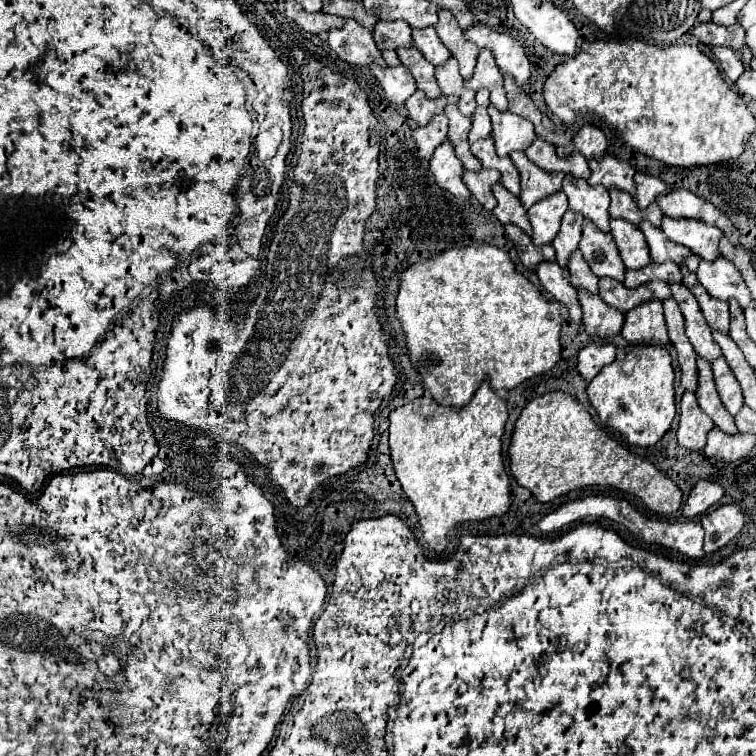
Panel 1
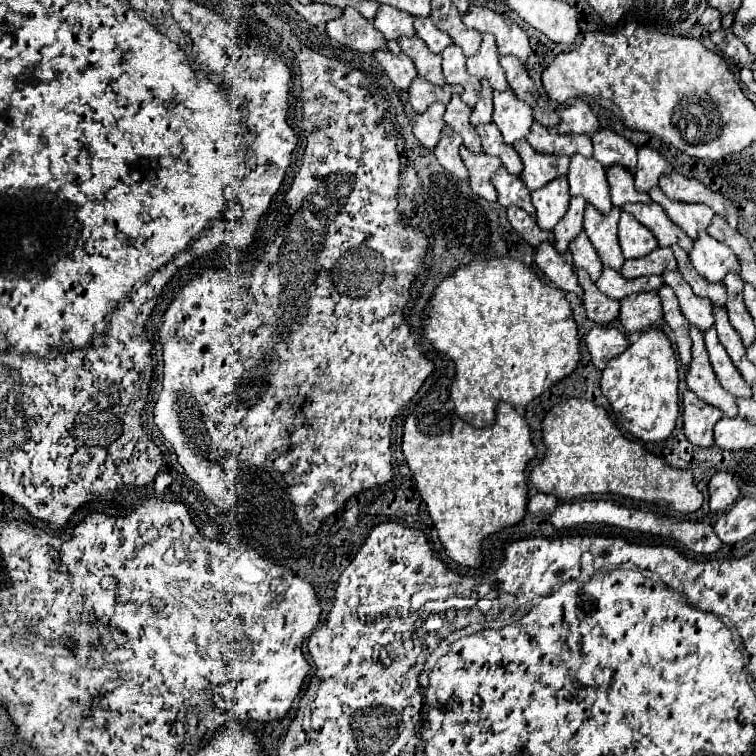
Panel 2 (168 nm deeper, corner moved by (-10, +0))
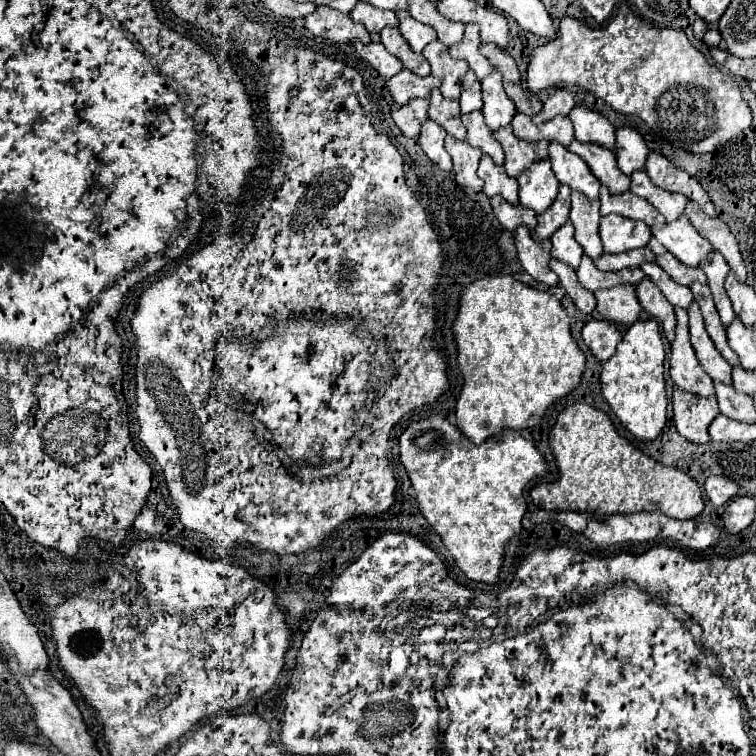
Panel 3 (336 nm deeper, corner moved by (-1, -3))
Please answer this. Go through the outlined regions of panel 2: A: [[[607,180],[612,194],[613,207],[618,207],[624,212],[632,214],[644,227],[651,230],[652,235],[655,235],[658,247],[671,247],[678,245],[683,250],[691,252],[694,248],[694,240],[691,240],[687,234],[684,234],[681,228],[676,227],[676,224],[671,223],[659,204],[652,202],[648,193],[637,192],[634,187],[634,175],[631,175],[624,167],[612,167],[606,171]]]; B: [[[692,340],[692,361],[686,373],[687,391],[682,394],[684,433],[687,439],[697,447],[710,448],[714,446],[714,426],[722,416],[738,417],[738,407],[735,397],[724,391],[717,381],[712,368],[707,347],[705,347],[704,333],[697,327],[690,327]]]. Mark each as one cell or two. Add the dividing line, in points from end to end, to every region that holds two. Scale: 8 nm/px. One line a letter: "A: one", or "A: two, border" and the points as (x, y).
A: two, border (651, 203), (628, 203), (623, 209)
B: two, border (687, 389), (690, 389), (710, 405), (714, 405), (724, 415)

